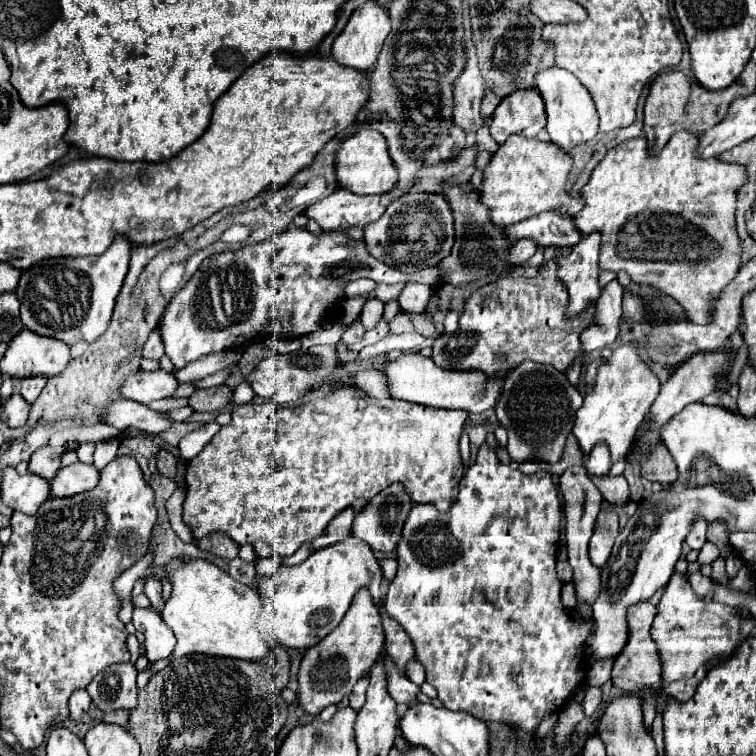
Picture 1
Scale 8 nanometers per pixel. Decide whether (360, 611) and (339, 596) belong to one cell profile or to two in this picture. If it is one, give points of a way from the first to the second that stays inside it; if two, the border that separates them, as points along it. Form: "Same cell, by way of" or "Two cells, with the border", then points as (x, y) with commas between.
Two cells, with the border (341, 622), (343, 620), (343, 617), (345, 616), (345, 613), (347, 613), (347, 611), (351, 608), (355, 595), (358, 592), (360, 592), (362, 588)

